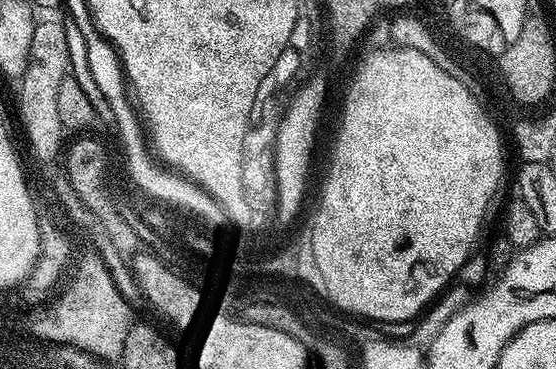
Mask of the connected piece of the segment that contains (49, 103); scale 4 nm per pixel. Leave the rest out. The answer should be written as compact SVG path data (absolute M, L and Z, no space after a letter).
M43 20L36 21L33 28L33 44L29 50L29 60L23 73L18 79L19 86L19 118L23 121L23 130L27 133L27 142L31 150L40 158L44 164L50 164L53 154L59 154L64 149L63 137L65 131L61 124L61 115L57 112L57 92L61 88L61 80L69 74L69 45L66 43L66 28L62 21L43 23Z

